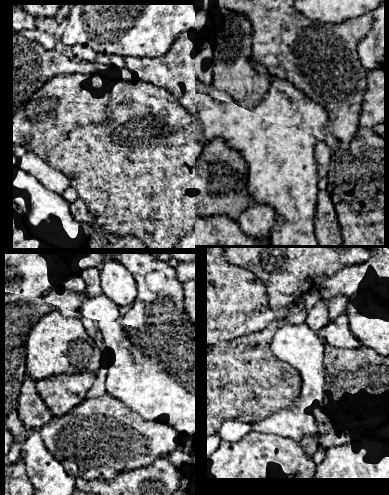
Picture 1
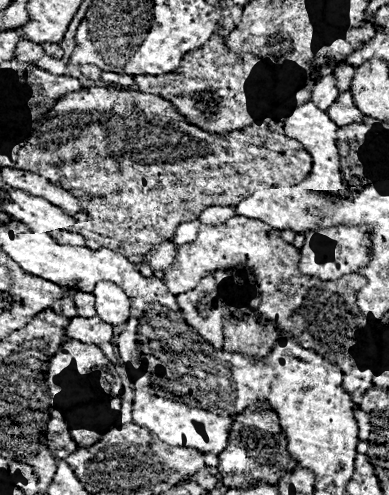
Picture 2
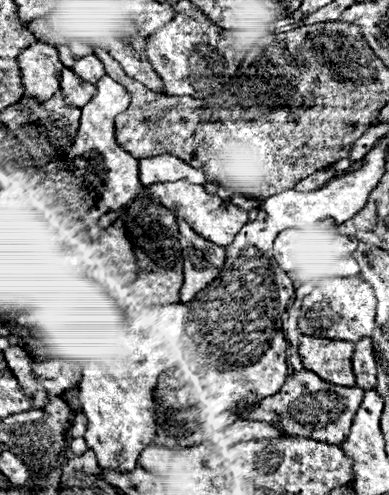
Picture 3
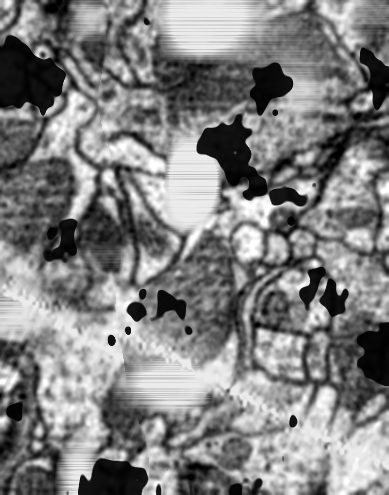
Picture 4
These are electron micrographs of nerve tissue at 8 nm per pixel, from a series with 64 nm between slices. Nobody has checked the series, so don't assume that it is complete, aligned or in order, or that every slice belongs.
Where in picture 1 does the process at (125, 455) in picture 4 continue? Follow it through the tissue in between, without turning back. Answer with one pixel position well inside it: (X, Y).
(256, 222)

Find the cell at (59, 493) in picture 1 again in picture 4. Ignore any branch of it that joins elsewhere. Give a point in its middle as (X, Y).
(347, 473)

